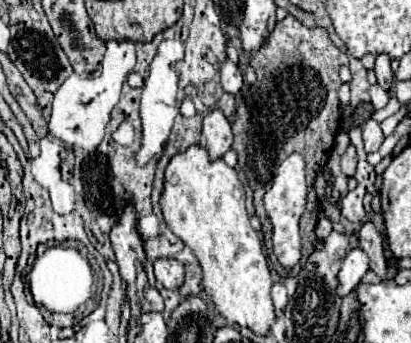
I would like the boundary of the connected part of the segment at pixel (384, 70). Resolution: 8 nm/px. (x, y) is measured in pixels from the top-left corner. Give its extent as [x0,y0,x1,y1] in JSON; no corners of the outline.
[374,55,392,89]

